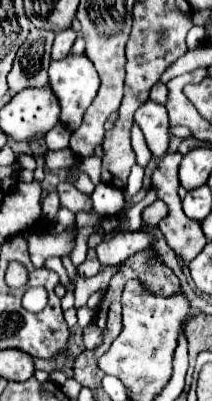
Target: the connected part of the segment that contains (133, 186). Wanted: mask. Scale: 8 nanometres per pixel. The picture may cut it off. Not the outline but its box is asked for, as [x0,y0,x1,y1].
[125,164,143,204]

